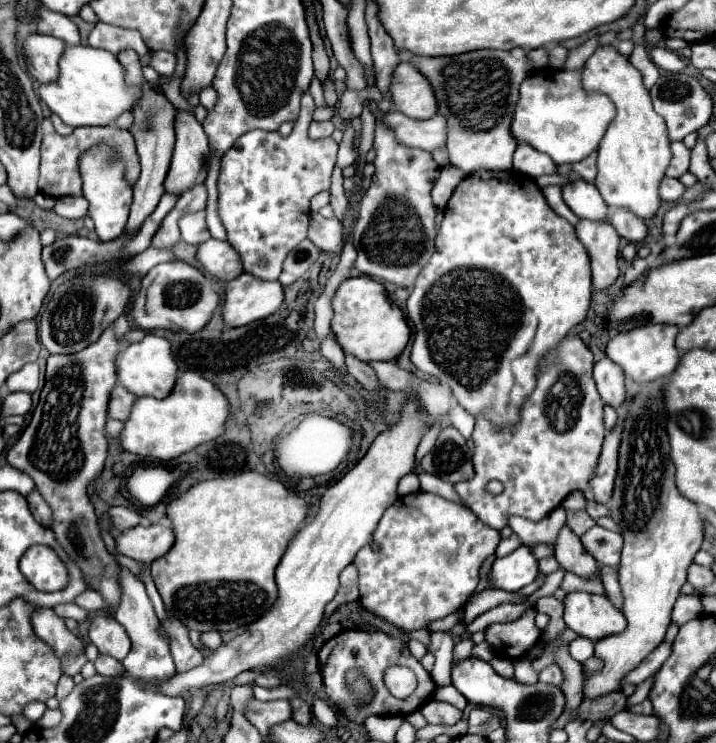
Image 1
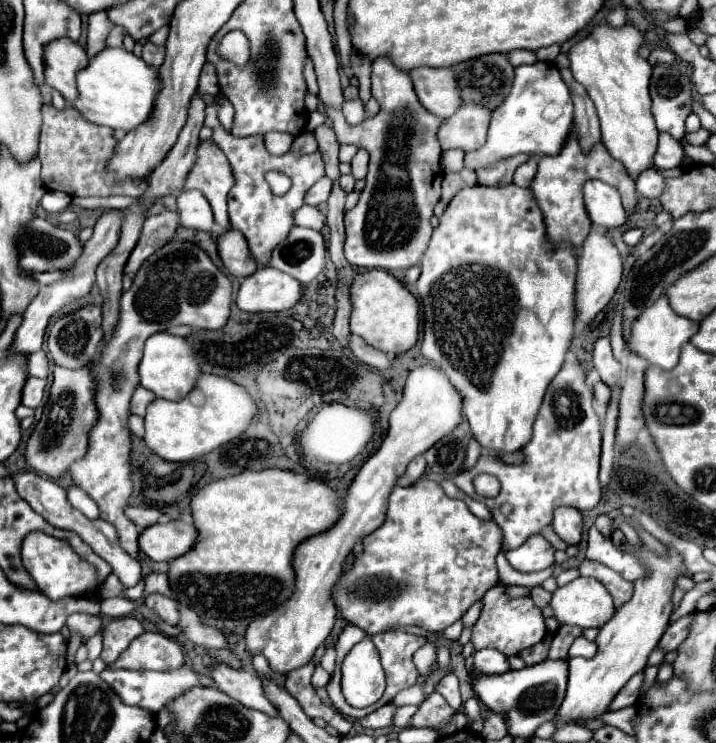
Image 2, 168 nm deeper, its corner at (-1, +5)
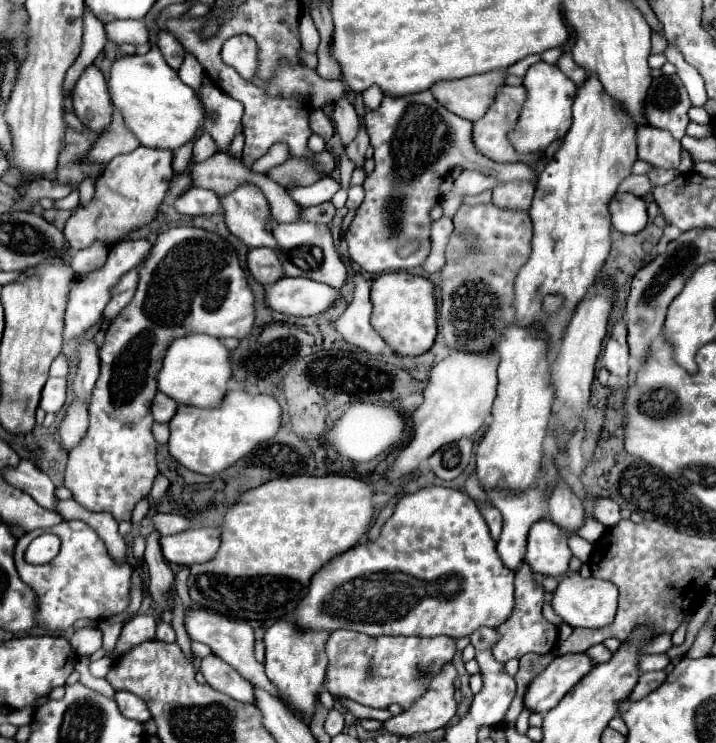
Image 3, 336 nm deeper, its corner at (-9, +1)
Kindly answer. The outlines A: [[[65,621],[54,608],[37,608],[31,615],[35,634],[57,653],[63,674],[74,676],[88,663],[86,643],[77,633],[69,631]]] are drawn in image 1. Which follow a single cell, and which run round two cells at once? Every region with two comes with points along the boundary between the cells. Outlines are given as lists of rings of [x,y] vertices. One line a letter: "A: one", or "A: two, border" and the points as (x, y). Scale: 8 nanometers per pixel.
A: one

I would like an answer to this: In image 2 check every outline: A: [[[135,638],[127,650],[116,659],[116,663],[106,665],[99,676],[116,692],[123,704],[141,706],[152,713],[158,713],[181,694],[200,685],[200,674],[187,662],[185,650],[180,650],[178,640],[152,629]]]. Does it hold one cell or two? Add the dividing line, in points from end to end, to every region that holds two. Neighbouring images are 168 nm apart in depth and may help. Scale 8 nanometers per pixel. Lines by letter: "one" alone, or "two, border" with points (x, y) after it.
A: two, border (186, 662), (164, 671), (151, 669), (134, 670), (110, 666)

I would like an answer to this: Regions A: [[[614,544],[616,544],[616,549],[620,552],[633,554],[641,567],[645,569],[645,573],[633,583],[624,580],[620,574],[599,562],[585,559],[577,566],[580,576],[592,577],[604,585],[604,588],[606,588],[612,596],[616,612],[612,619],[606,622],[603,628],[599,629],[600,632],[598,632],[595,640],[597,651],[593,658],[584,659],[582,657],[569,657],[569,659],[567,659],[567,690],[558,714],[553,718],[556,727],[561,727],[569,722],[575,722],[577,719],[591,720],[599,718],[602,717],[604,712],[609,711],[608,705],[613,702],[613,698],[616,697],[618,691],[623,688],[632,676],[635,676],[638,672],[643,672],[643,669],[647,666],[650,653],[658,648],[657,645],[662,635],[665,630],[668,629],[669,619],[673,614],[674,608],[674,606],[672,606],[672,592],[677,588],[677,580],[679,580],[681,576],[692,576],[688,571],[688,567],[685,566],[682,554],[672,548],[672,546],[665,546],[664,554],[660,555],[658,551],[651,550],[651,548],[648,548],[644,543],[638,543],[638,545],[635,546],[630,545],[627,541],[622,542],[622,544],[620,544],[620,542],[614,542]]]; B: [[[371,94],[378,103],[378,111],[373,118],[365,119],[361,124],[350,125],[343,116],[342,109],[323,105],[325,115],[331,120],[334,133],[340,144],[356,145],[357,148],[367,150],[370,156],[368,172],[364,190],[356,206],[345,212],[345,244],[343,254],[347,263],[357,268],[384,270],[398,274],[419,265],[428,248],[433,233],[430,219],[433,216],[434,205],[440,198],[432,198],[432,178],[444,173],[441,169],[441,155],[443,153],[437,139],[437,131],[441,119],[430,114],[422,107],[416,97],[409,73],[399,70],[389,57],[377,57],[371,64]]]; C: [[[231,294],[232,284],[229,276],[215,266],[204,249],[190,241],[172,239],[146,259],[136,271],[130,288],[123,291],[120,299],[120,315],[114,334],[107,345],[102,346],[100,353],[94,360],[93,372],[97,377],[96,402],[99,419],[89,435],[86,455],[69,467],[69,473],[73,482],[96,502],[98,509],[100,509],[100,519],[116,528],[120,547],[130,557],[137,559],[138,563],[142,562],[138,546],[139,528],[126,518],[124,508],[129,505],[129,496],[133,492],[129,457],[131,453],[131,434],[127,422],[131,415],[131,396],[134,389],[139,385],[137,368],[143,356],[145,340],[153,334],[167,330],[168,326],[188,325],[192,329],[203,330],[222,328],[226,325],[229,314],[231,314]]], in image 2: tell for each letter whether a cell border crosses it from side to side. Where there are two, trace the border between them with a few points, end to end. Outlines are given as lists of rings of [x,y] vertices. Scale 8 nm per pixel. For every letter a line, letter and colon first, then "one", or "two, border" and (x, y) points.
A: two, border (633, 583), (631, 596), (616, 609)
B: one
C: one

